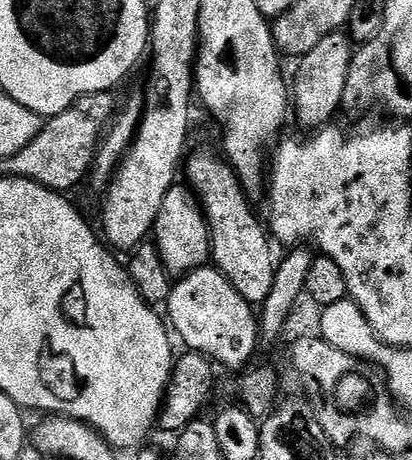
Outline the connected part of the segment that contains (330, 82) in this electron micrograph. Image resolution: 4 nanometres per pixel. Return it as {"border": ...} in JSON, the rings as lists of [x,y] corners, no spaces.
{"border":[[[340,31],[333,35],[325,35],[325,39],[321,39],[321,43],[317,43],[317,47],[313,47],[313,51],[309,51],[301,58],[298,58],[295,69],[295,81],[290,86],[289,92],[293,102],[293,117],[299,120],[300,130],[318,131],[334,122],[335,116],[338,115],[339,109],[344,108],[343,100],[345,99],[345,82],[349,79],[349,67],[351,66],[351,58],[353,56],[353,44],[346,37],[346,32]]]}

